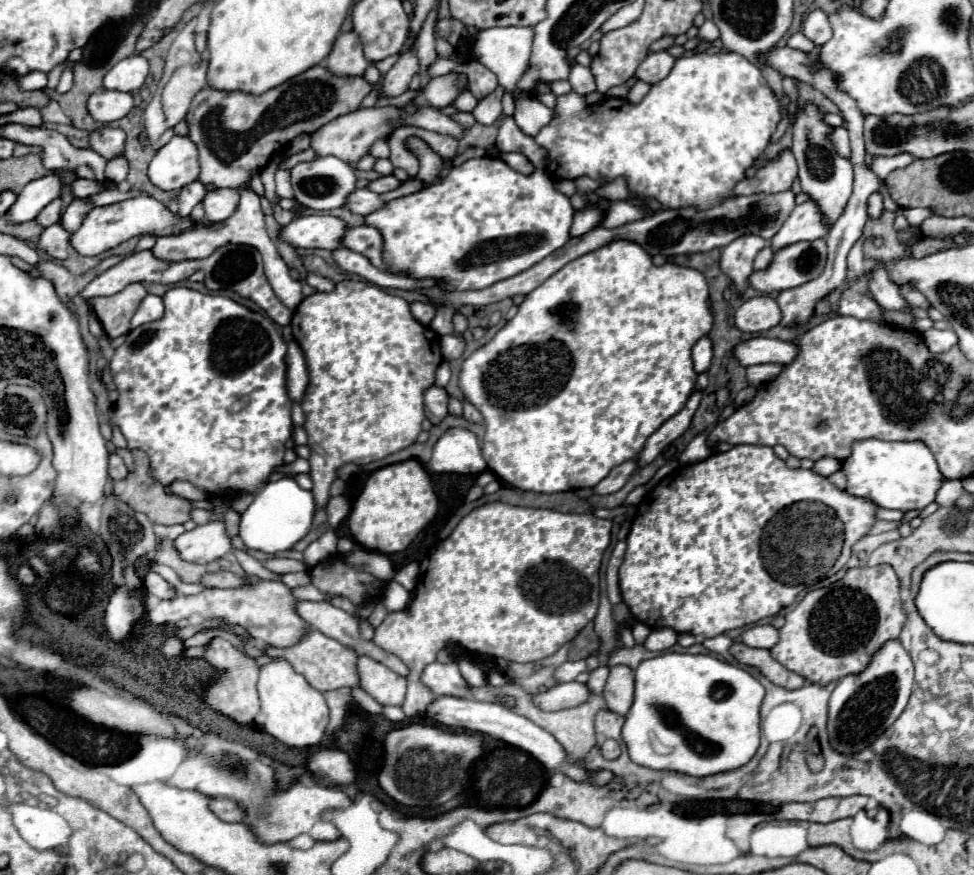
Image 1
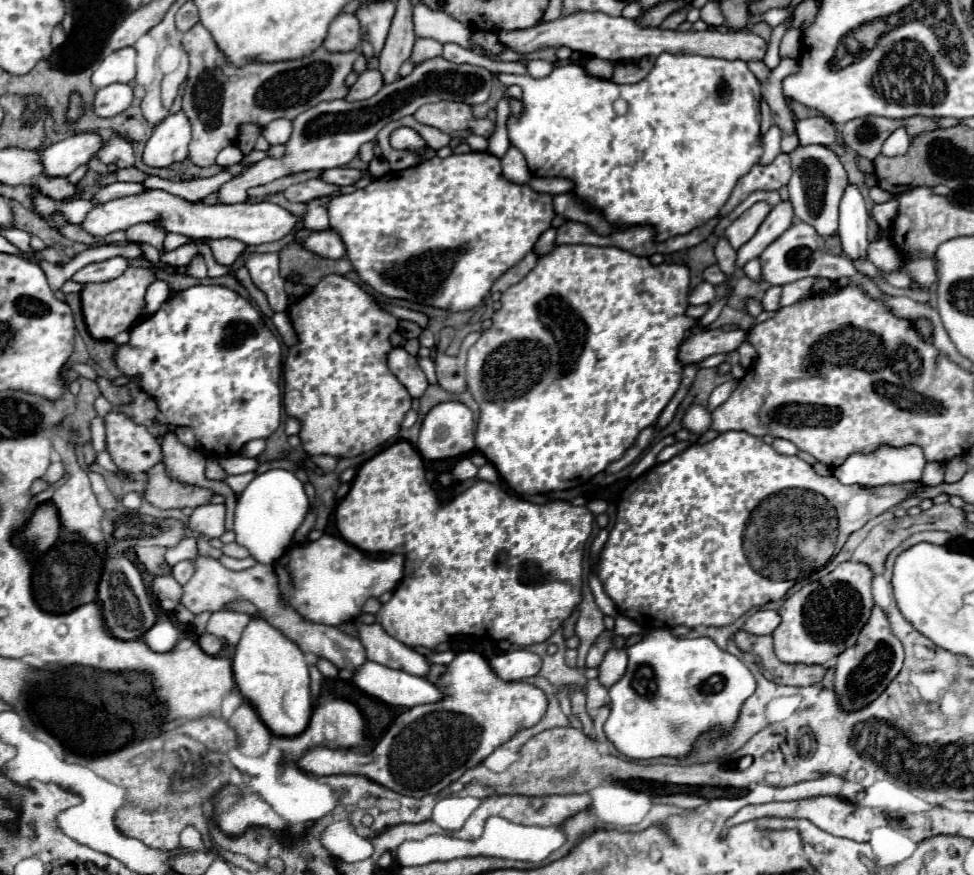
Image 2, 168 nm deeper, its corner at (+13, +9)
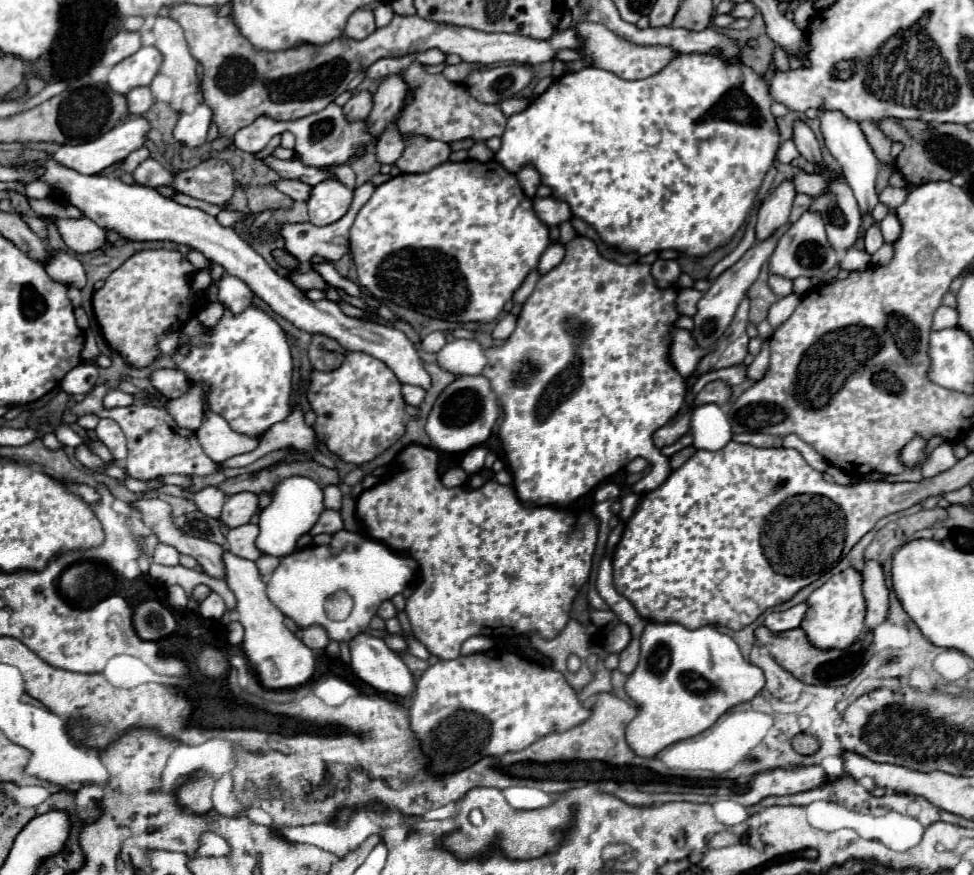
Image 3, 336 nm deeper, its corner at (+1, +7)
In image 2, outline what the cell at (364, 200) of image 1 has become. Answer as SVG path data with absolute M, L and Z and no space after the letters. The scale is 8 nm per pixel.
M313 178L313 180L307 180L303 184L293 184L285 190L285 198L289 202L309 202L313 198L319 198L319 196L337 196L339 194L339 188L335 184L327 184L323 182L321 178Z

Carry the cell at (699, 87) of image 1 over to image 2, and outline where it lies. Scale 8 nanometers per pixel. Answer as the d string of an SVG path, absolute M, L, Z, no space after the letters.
M661 54L651 72L635 84L615 84L611 80L595 78L585 72L583 66L579 64L565 64L555 68L549 76L545 78L531 78L529 74L525 76L515 76L515 74L499 74L499 80L503 84L517 84L523 90L523 112L519 116L509 116L507 118L507 132L509 132L509 142L527 160L527 166L533 176L543 176L543 178L567 178L575 184L571 190L573 196L579 202L585 202L589 210L599 210L603 218L617 226L653 226L657 230L657 240L663 242L671 236L677 234L689 234L697 226L703 226L707 220L715 218L723 204L729 200L737 180L745 176L761 158L763 148L761 148L761 132L759 132L759 122L761 122L761 112L759 112L759 100L761 100L761 84L753 76L753 72L747 68L743 60L721 60L721 58L705 58L705 56L693 56L693 54Z

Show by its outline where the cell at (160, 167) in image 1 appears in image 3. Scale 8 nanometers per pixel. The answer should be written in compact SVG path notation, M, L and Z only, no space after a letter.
M199 104L191 114L181 114L173 136L177 142L189 146L189 148L197 148L203 142L207 142L207 132L211 126L211 112L205 104Z

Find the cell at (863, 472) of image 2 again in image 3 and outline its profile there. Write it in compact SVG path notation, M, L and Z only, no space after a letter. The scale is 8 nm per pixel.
M941 444L925 460L925 464L921 468L921 474L923 474L923 478L937 476L937 474L953 468L955 462L957 462L957 458L953 456L953 446L951 444Z

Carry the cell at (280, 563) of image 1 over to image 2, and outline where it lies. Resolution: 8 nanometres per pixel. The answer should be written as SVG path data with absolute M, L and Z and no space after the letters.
M211 540L211 544L215 546L215 548L221 548L223 550L223 554L225 556L231 556L231 558L247 558L249 556L249 552L243 548L243 546L239 546L239 544L221 544L219 540Z

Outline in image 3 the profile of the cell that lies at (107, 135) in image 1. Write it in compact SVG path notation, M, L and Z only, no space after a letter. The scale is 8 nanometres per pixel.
M147 158L135 168L133 178L135 178L137 184L143 184L143 186L149 186L149 188L157 188L157 186L167 186L169 180L173 178L173 174L167 168L163 168L157 160Z

